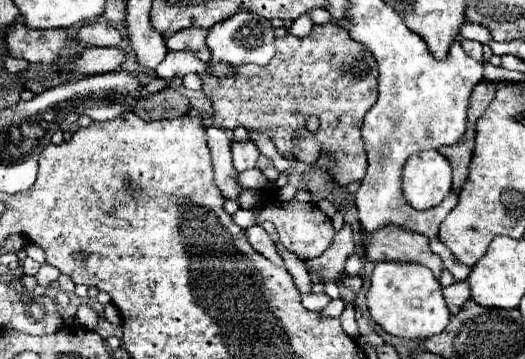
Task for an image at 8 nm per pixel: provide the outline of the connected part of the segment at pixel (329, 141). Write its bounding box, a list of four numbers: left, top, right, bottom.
[202,24,378,184]

